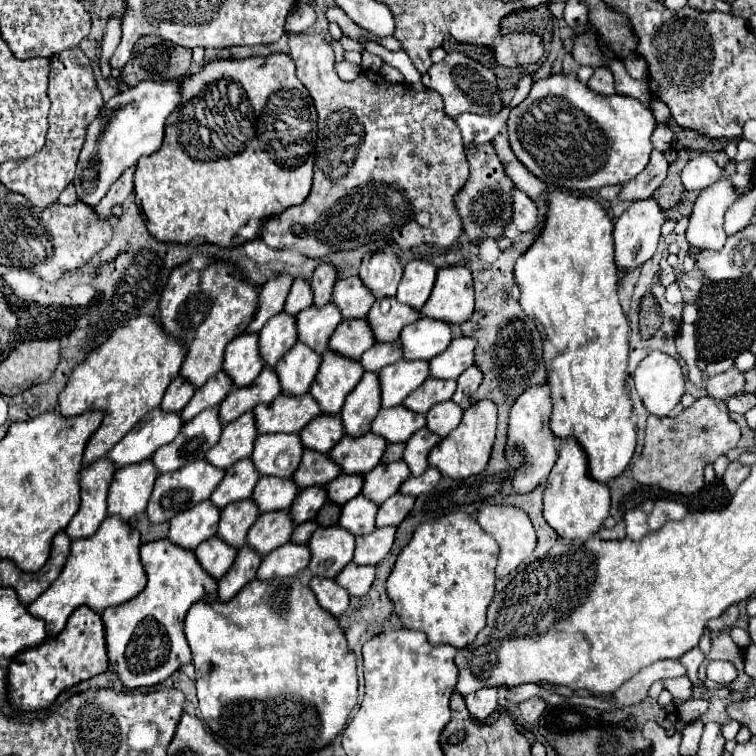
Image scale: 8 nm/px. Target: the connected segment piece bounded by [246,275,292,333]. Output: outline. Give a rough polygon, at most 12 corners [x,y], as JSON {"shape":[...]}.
{"shape":[[290,275],[272,277],[258,295],[246,333],[258,333],[284,309]]}

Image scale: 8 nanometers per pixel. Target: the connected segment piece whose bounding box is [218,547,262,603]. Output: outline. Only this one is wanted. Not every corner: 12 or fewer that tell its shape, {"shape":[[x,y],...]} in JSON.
{"shape":[[238,549],[234,565],[218,579],[218,601],[230,601],[256,577],[262,557]]}

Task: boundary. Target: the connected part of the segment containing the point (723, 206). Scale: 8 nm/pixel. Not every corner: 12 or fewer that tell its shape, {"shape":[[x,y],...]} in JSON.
{"shape":[[736,161],[698,195],[686,229],[692,247],[724,245],[724,213],[744,195]]}

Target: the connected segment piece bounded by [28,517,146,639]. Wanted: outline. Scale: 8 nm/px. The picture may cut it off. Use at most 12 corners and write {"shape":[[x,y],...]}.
{"shape":[[106,517],[28,605],[52,639],[146,587],[138,531]]}

